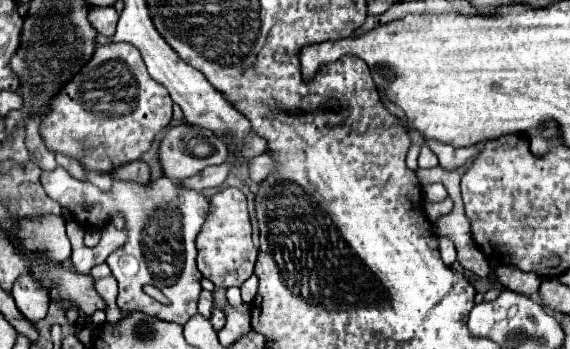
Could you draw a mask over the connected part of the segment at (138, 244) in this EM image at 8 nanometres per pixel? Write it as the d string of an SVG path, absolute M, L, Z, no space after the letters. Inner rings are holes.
M61 166L53 172L43 172L41 184L47 196L69 208L83 228L103 228L113 218L113 214L125 214L129 242L107 258L107 266L119 282L117 306L123 312L147 312L149 316L175 324L185 324L191 316L197 314L203 276L195 264L195 236L199 234L209 212L209 202L201 192L187 190L165 176L147 186L113 180L113 192L101 192L89 182L71 178L69 172ZM145 284L157 286L167 296L169 306L163 306L147 296L143 292Z

